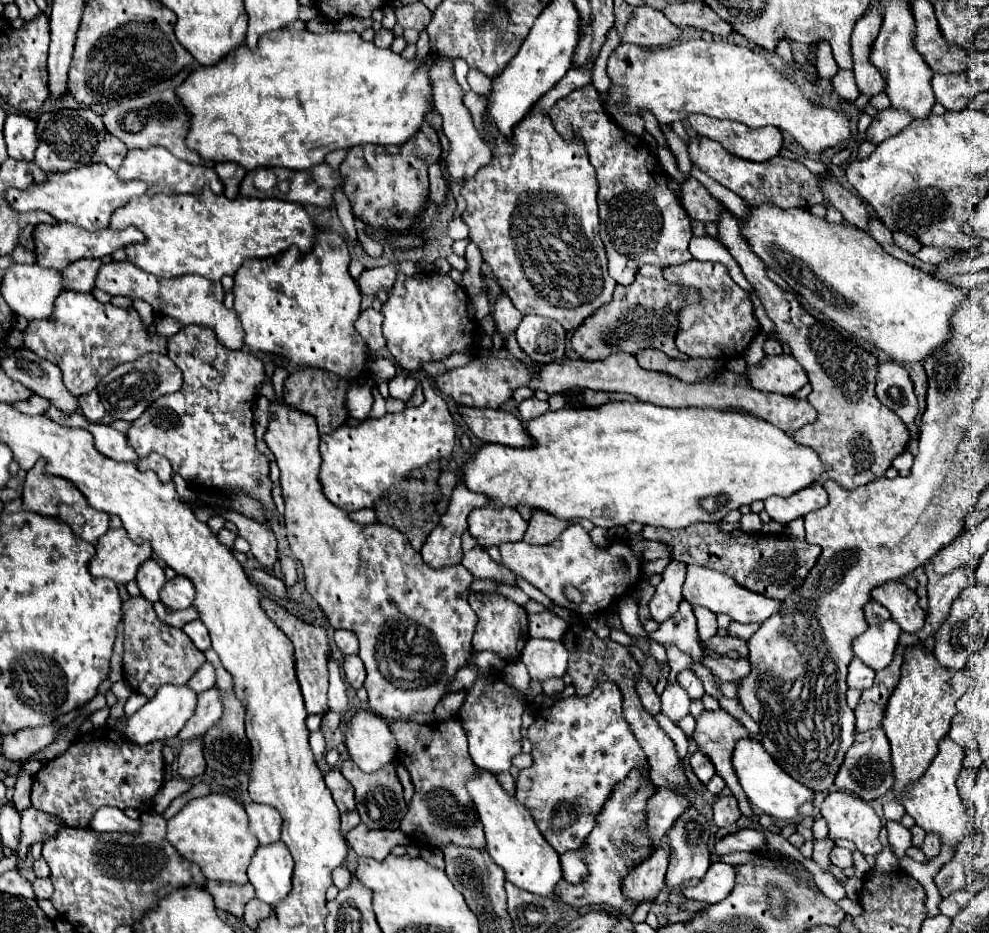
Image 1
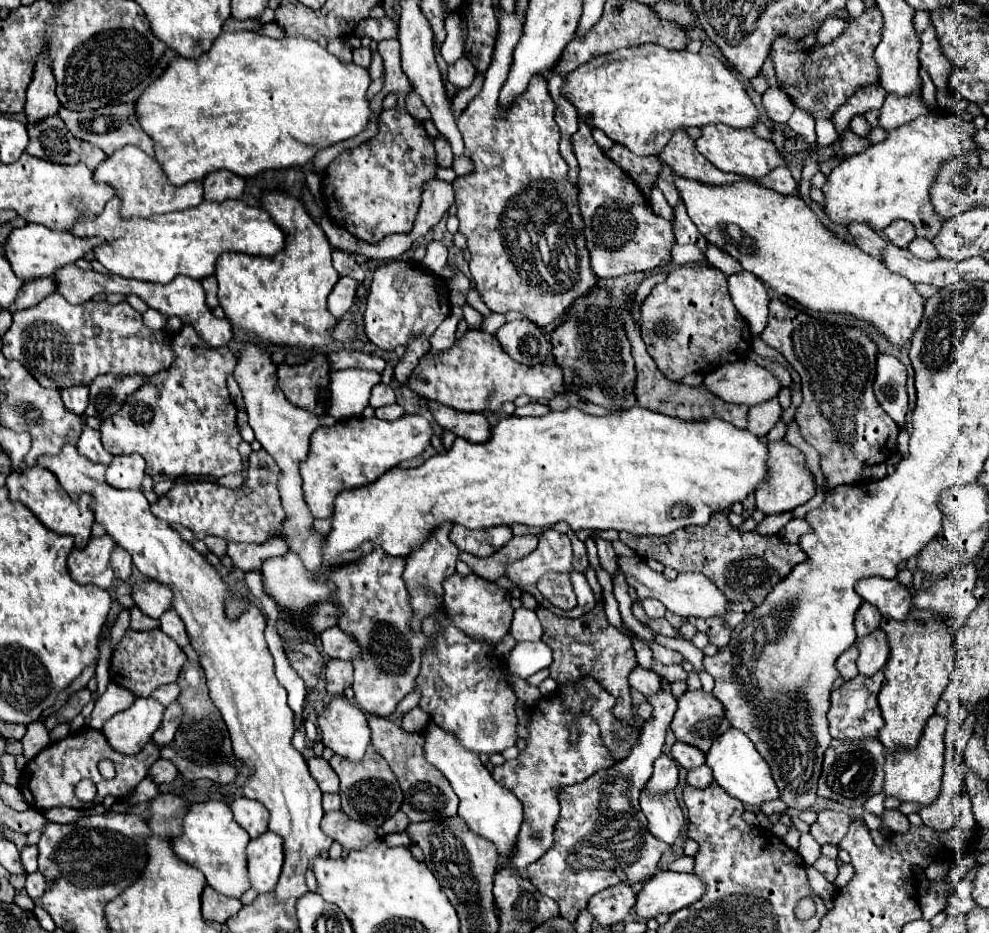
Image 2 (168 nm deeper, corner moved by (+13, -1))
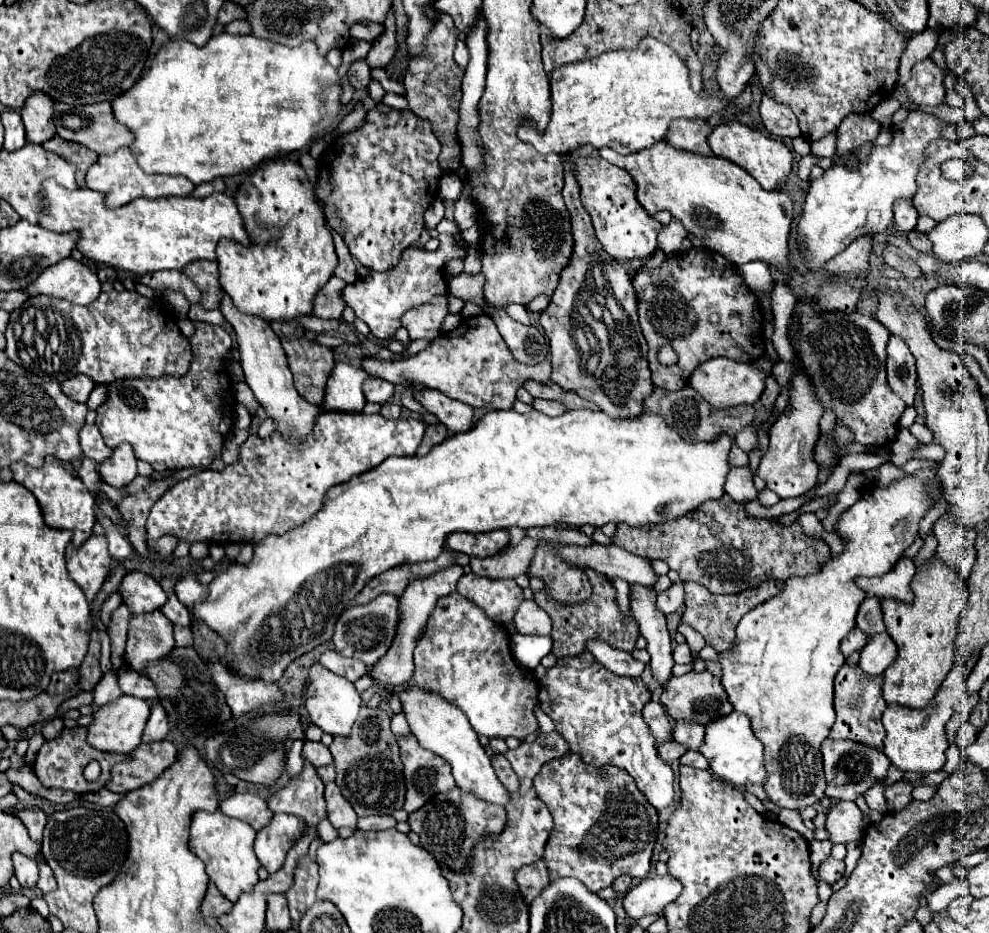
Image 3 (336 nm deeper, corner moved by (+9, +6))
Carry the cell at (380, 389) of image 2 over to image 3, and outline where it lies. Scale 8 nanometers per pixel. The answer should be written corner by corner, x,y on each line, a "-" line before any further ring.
379,377
369,379
367,385
365,385
365,389
363,389
363,393
365,393
365,397
367,397
369,403
381,403
381,405
391,399
393,391
395,391
395,385
389,383
389,381
385,381
385,379
379,379

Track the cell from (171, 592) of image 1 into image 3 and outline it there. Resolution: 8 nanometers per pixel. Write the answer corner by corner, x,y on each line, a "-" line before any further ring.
131,571
121,581
123,601
133,613
151,613
165,605
167,593
163,587
143,571

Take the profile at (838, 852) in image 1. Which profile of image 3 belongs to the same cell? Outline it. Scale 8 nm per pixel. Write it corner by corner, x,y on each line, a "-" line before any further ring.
827,857
821,863
821,867
819,867
819,877
823,881
827,881
827,883
835,883
843,875
843,871
845,871
845,863
843,861
837,861
833,857

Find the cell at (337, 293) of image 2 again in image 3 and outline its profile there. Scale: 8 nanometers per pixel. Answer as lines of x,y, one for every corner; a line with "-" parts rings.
331,277
329,283
319,291
319,295
315,297
315,315
321,319
339,319
343,315
343,309
347,307
345,299
343,299
343,289
345,289
345,281
341,277

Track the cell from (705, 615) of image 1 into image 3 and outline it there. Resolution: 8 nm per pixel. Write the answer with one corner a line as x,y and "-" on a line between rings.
681,623
677,631
687,639
687,643
689,643
689,647
691,647
691,651
699,651
699,649
703,649
703,647
705,647
705,639
703,639
703,637
701,637
701,633
699,633
699,631
695,631
691,625

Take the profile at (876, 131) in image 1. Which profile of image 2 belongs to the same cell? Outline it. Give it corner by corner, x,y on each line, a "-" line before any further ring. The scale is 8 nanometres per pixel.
887,94
885,104
881,108
879,126
885,130
893,130
903,126
923,114
929,114
931,108
923,102
923,98
895,98
895,94

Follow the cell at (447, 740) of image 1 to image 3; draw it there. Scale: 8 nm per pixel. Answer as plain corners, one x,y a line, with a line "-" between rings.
415,735
397,737
401,749
401,761
405,765
405,805
407,813
421,809
427,801
431,801
437,793
447,793
455,787
451,767
445,759
437,757
435,753
423,749

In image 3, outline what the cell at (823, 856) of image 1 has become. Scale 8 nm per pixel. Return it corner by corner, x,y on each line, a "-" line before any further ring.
839,801
833,805
827,813
827,823
825,829
829,833
829,841
833,845
837,843
849,843
849,841
859,841
863,837
863,819
861,811
855,805
855,801

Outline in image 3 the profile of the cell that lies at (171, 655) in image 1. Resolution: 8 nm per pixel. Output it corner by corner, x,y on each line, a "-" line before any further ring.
161,613
132,615
129,622
125,663
143,673
151,661
163,659
175,649
173,625

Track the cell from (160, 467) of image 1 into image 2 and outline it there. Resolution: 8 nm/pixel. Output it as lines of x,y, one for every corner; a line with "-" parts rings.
139,454
115,456
107,466
107,484
119,490
139,490
145,476
145,460

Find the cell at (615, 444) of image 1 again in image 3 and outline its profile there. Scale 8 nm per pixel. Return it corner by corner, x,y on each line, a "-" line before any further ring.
509,409
509,411
489,411
487,415
483,415
477,421
477,425
471,431
455,433
455,435
447,437
443,443
435,445
425,457
391,457
391,459
385,459
371,473
351,477
349,481
331,487
327,497
325,497
325,507
311,521
307,521
301,527
289,531
287,535
267,537
263,543
255,545
255,555
253,555
249,565
233,563
225,573
215,577
209,583
207,601
201,603
201,605
195,605
193,615
197,619
203,619
211,629
215,629
217,633
221,633
227,639
229,653
227,653
225,661
233,667
233,671
237,671
239,675
251,677
251,679
259,677
259,679
265,679
265,681
277,681
293,659
301,657
303,653
307,653
307,651
315,649
317,645
331,639
335,619
341,615
347,601
353,599
371,577
375,577
375,575
379,575
379,573
383,573
383,571
387,571
395,565
435,559
441,553
443,541
449,533
453,533
453,531
483,533
483,531
493,531
493,529
499,529
499,527
509,529
513,525
529,529
529,527
545,527
545,525
555,525
555,523
567,523
567,525
573,525
573,527
581,527
581,525
603,527
605,523
627,523
631,527
661,525
661,523
667,523
671,519
679,519
679,517
695,511
699,505
703,505
709,499
721,499
723,497
723,485
725,485
727,475
731,471
729,451
731,451
733,445
735,445
735,439
727,433
721,433
715,441
687,441
671,425
667,425
667,421
661,415
657,415
649,409
645,409
639,417
633,417
633,419
613,419
603,411
595,413
595,411
589,411
589,409
569,409
559,417
547,417
543,413
537,413
535,409
529,411
529,413
523,413
523,415
513,411
513,409

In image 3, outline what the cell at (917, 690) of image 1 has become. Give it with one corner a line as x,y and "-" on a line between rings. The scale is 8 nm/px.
933,557
927,561
925,569
917,571
913,577
913,595
915,599
911,603
899,603
893,599
881,601
887,633
899,649
897,659
883,673
883,697
887,705
919,709
929,705
953,667
957,619
965,609
969,593
965,585

